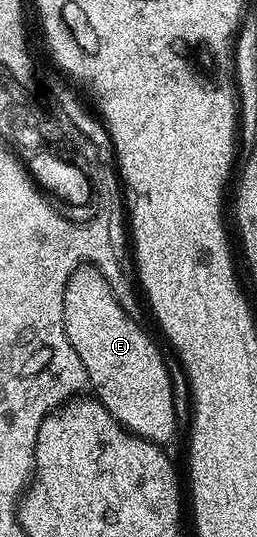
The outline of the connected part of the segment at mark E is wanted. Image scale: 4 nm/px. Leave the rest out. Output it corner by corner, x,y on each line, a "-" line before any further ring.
78,266
66,282
64,291
64,329
68,344
74,346
76,358
82,362
95,399
115,418
120,425
152,444
167,445
167,440
176,432
176,396
172,393
172,376
164,365
160,348
131,320
129,309
123,308
112,293
106,278
95,266

